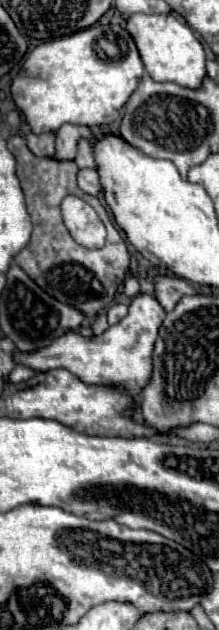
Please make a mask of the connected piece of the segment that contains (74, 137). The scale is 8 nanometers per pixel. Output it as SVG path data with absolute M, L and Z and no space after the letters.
M75 124L61 126L55 134L55 154L53 154L53 158L57 158L57 160L75 160L79 138L93 140L95 134L85 126L75 126Z

